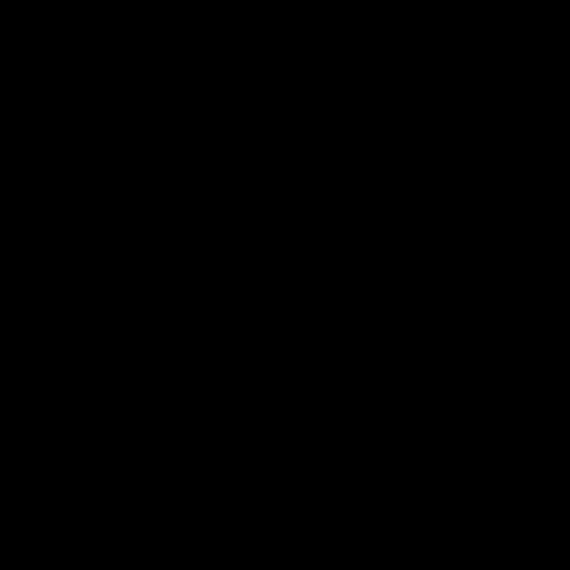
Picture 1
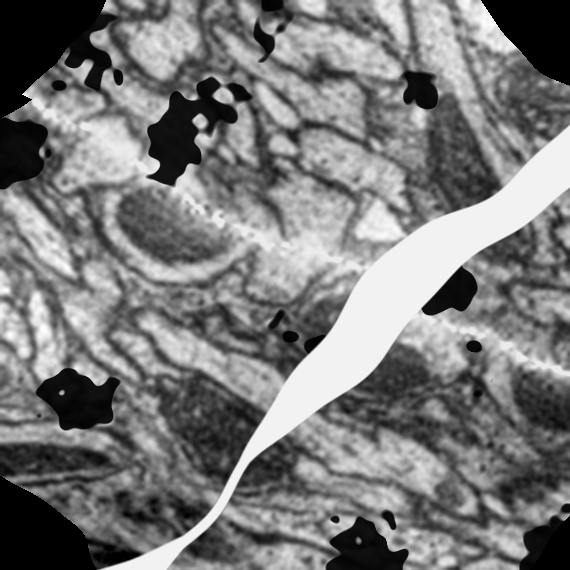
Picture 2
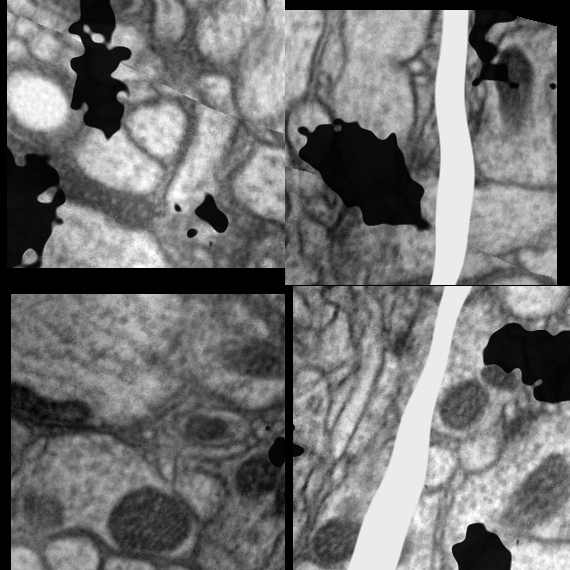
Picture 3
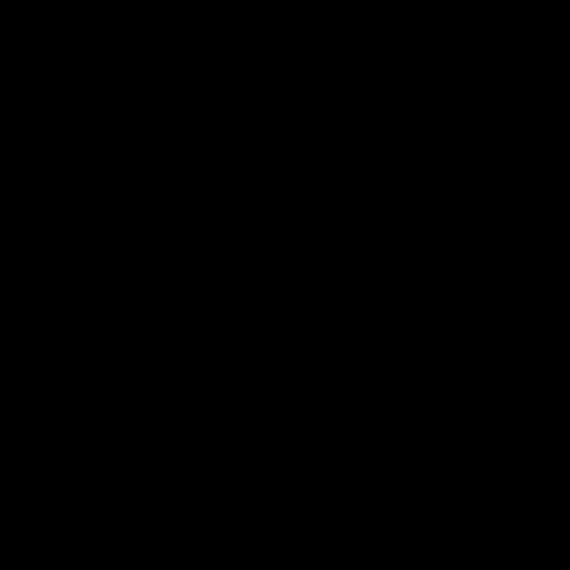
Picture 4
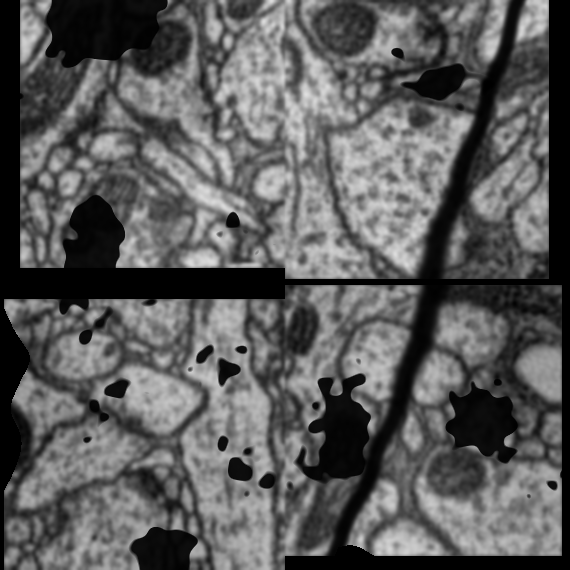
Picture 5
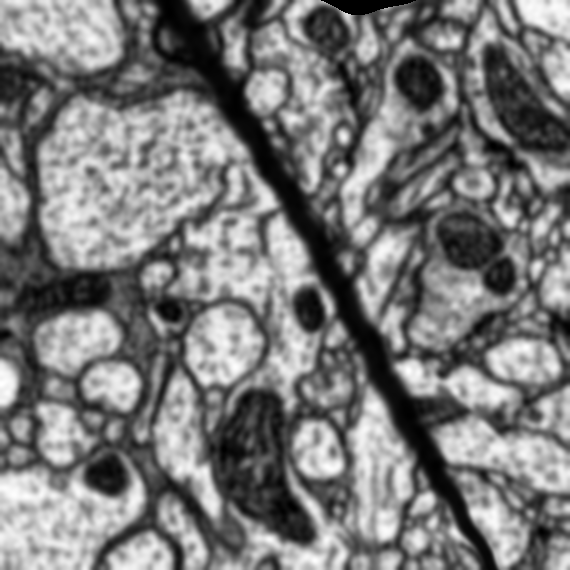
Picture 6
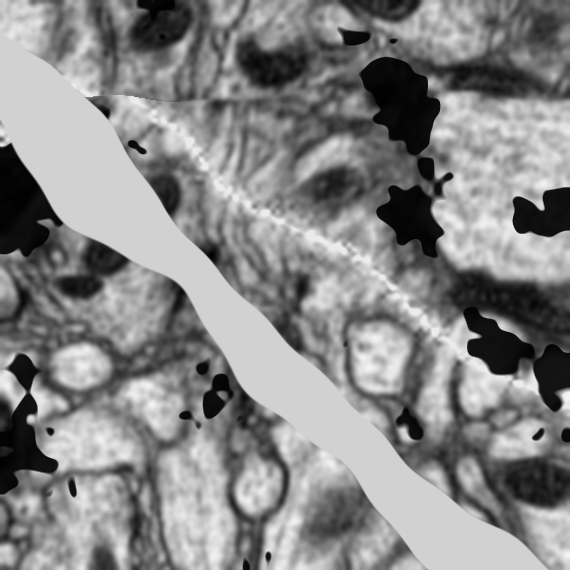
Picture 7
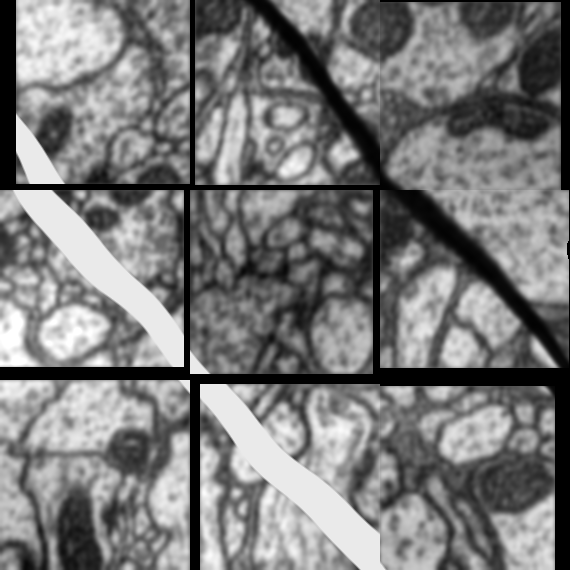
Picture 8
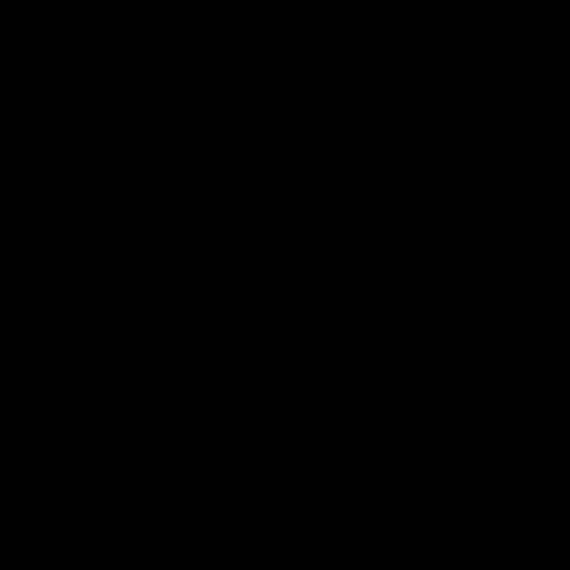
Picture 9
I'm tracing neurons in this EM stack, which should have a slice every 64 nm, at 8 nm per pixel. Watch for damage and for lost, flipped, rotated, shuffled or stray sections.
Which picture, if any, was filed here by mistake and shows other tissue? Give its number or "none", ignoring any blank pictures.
2

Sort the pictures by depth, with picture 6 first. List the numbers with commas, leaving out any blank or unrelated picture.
6, 5, 7, 3, 8

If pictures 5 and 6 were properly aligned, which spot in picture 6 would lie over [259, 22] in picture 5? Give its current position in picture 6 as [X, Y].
[314, 60]

